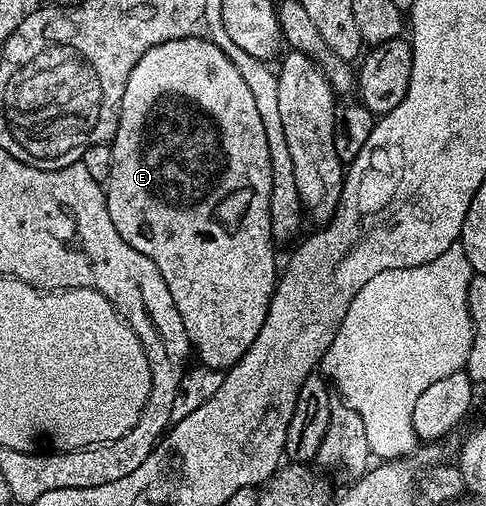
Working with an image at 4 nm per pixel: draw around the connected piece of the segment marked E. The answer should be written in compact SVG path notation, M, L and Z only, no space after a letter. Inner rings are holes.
M192 35L190 37L182 37L176 41L170 41L169 43L161 43L149 51L145 51L145 55L141 55L141 59L137 63L137 67L133 67L133 71L129 71L129 83L125 83L125 95L121 95L121 107L119 108L117 131L115 132L115 136L112 137L109 142L109 146L112 151L112 165L111 174L109 174L108 179L105 182L105 192L107 195L107 210L109 211L109 215L113 216L115 225L118 225L119 232L121 232L123 237L127 238L127 241L132 241L135 246L139 247L139 249L144 249L146 253L151 253L151 256L155 257L155 261L158 261L159 268L161 268L164 273L163 279L165 279L165 283L169 287L169 295L173 295L173 303L177 305L177 311L185 323L185 331L191 340L191 347L194 356L196 358L199 356L200 359L203 360L200 362L202 362L206 368L226 371L243 358L245 351L249 351L249 347L253 343L253 339L257 339L257 335L261 331L261 327L267 318L267 312L271 306L271 297L275 293L275 287L277 284L277 269L275 273L274 249L276 246L273 244L270 227L271 165L269 143L266 142L264 124L261 123L260 112L258 112L256 108L256 100L253 99L253 93L250 91L248 84L245 83L245 79L242 78L242 73L240 73L233 61L227 57L222 47L215 46L214 43L212 43L211 40L208 40L206 36L199 36L200 35ZM139 205L151 205L151 209L147 209L147 213L143 213L143 209L139 209Z

